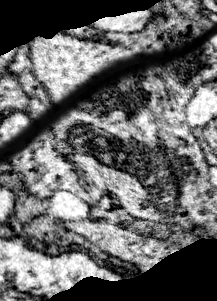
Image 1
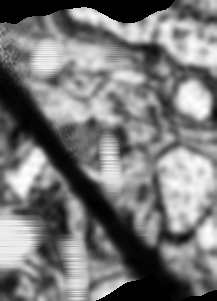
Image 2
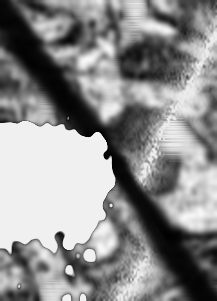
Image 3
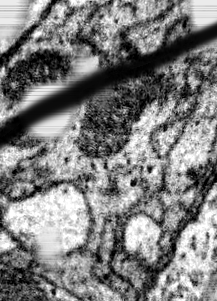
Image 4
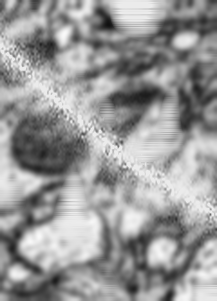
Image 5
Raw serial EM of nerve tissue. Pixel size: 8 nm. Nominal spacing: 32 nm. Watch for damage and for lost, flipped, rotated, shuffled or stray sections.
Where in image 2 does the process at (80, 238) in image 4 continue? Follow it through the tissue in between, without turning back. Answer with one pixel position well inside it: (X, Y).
(184, 176)

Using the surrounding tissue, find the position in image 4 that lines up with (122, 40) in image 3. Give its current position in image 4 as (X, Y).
(76, 52)

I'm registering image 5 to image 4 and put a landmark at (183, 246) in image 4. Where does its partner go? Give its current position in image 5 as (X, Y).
(198, 258)

